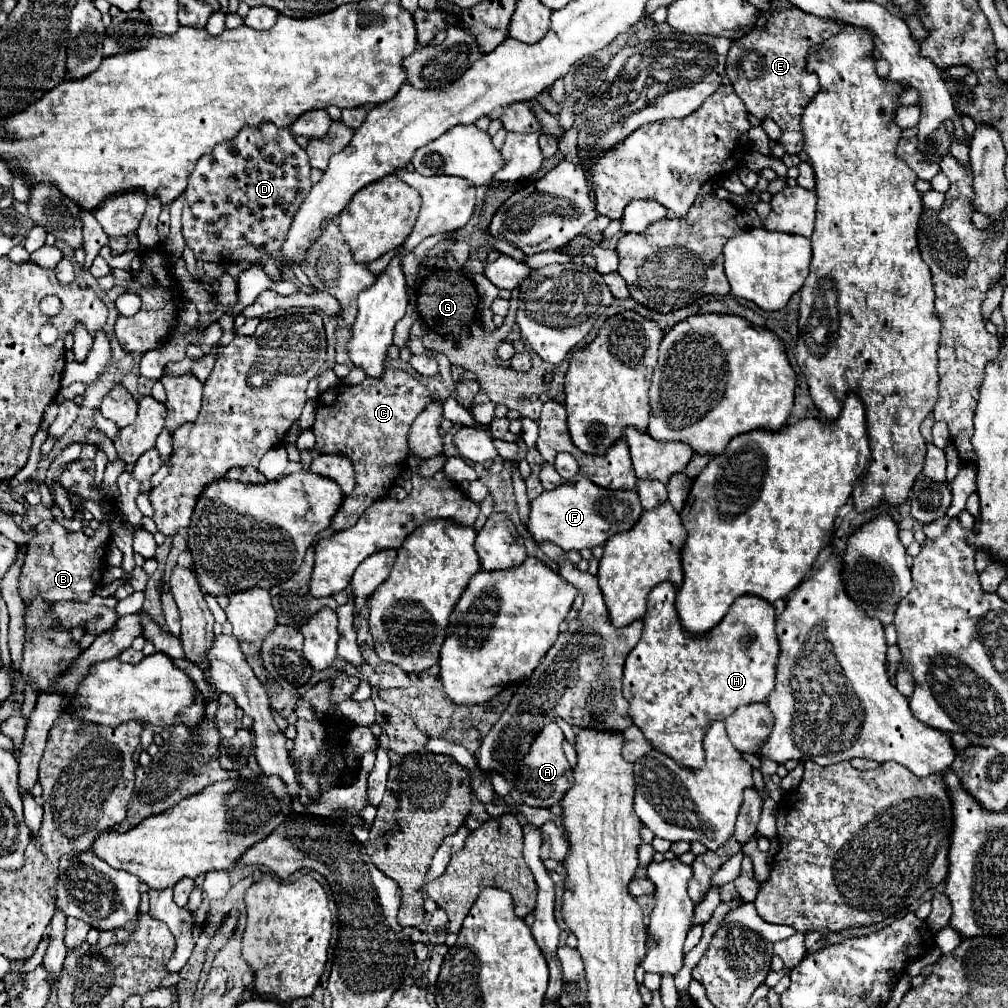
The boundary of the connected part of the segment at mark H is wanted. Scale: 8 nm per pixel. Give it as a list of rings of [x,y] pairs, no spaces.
[[[662,582],[658,584],[650,594],[648,594],[648,610],[644,614],[644,630],[642,630],[642,638],[636,644],[636,648],[628,654],[626,664],[624,664],[624,698],[630,702],[628,708],[628,716],[632,718],[632,724],[640,728],[640,732],[644,734],[644,738],[652,744],[654,750],[670,756],[672,760],[676,760],[678,764],[690,768],[690,770],[698,770],[704,768],[704,748],[702,748],[702,740],[710,728],[712,722],[716,720],[724,720],[728,718],[736,708],[746,706],[746,704],[754,704],[754,702],[766,702],[770,692],[774,690],[774,676],[776,676],[776,662],[778,662],[778,654],[780,654],[780,644],[778,644],[778,636],[774,632],[774,622],[776,622],[776,614],[774,614],[774,606],[758,596],[740,596],[728,610],[728,614],[722,618],[722,622],[718,626],[714,626],[708,636],[690,636],[680,628],[680,620],[674,608],[674,598],[676,598],[676,588],[670,582]]]

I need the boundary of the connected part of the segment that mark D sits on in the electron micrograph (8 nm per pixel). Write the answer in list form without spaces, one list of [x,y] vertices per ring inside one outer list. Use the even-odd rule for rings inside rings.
[[[262,124],[262,128],[244,128],[234,136],[234,140],[218,144],[210,154],[198,160],[194,172],[188,178],[184,192],[184,212],[182,212],[182,234],[186,246],[202,262],[232,264],[238,260],[258,262],[272,256],[282,248],[282,236],[290,228],[290,220],[302,200],[312,188],[310,164],[306,160],[306,150],[300,148],[288,128],[274,128],[274,124]]]

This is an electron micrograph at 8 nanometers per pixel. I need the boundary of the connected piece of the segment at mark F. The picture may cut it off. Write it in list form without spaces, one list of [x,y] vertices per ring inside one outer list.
[[[580,478],[576,484],[564,484],[564,486],[558,486],[556,490],[542,492],[530,504],[528,534],[536,542],[550,540],[566,552],[584,550],[584,548],[602,546],[614,532],[620,534],[634,528],[634,524],[640,520],[642,514],[644,514],[644,508],[640,504],[636,490],[608,492],[598,488],[596,484],[590,484],[590,480]]]

